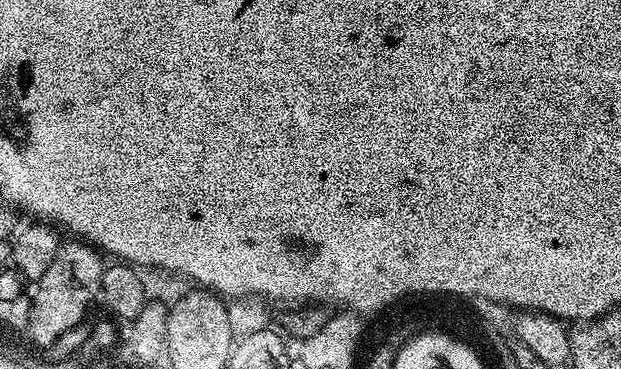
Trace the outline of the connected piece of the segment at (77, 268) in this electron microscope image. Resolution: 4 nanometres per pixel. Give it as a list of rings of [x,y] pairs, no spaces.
[[[67,242],[60,246],[53,265],[49,265],[45,277],[33,284],[29,295],[31,308],[25,334],[39,347],[54,348],[63,334],[87,319],[85,317],[91,302],[100,298],[99,286],[105,266],[104,256],[89,243]]]

